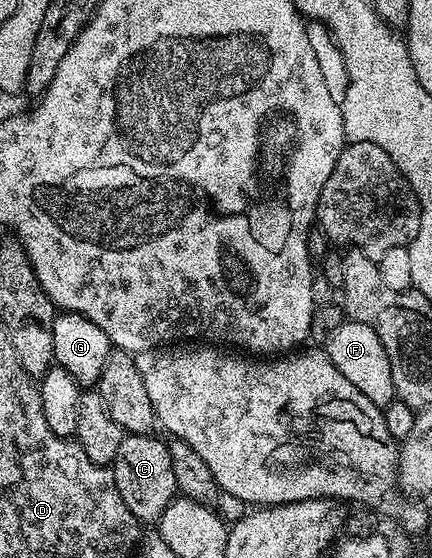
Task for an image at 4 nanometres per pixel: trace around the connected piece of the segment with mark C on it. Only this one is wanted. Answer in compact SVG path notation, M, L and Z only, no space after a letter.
M123 434L120 453L116 453L112 464L116 489L120 489L124 505L128 505L128 509L132 509L132 513L140 521L157 521L170 500L179 494L178 482L172 473L169 446L154 438L153 434Z

